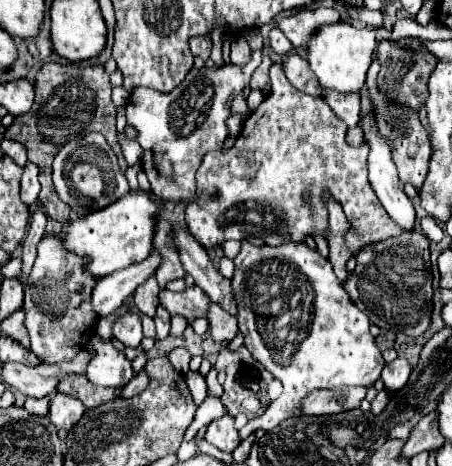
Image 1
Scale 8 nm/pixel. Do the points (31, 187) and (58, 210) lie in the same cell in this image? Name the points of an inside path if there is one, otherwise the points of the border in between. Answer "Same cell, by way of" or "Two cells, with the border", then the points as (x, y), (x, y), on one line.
Two cells, with the border (38, 206), (39, 195), (42, 191), (42, 185), (39, 181), (41, 167)

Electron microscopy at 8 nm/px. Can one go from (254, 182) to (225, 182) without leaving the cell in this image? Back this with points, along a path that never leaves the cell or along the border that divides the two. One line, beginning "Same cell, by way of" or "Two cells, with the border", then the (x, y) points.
Same cell, by way of (247, 194), (223, 184)

